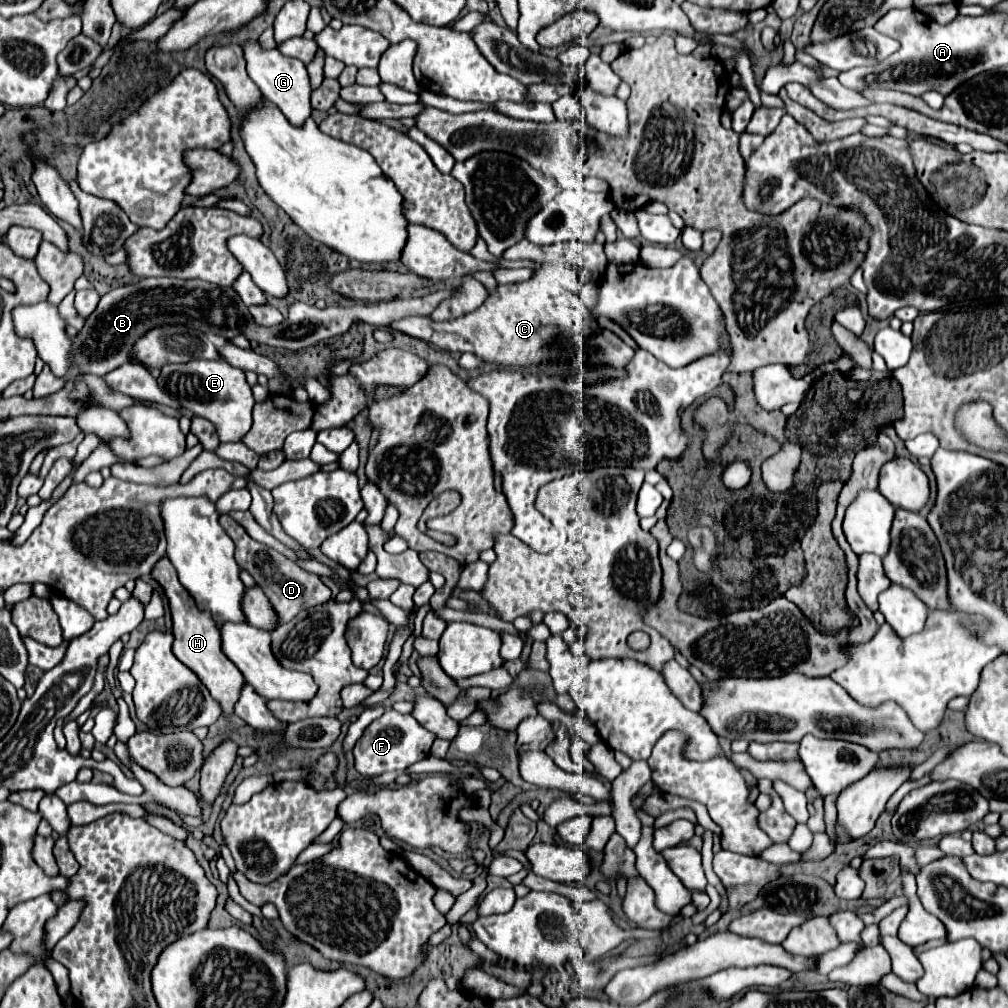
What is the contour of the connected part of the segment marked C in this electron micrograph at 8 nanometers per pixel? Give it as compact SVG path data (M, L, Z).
M521 239L501 257L533 259L539 261L541 267L535 269L535 275L529 281L497 285L487 301L473 313L461 315L453 321L433 321L431 317L405 317L401 321L389 323L389 329L421 339L425 343L439 345L441 349L451 353L471 351L485 361L513 367L527 367L549 359L559 359L559 337L565 339L567 345L575 345L581 353L587 353L587 365L615 365L623 369L631 361L633 349L627 347L611 331L599 329L597 321L591 321L589 309L579 299L581 283L575 275L575 267L585 267L599 273L607 265L603 245L567 241L539 247L527 239Z

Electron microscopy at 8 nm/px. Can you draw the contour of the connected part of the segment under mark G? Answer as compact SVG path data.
M249 39L241 47L247 61L247 73L253 79L253 83L259 87L263 97L275 103L289 123L303 125L305 119L311 115L311 103L309 103L311 85L309 85L309 75L305 65L299 59L285 57L279 49L263 49L257 39Z

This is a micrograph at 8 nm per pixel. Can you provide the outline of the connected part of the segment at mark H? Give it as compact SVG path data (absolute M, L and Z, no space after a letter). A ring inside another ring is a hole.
M163 557L161 561L157 561L157 567L153 567L153 579L163 587L163 593L169 601L169 609L171 609L171 621L173 621L173 653L175 657L179 657L181 663L185 663L201 681L203 685L211 691L211 695L221 703L223 707L223 715L231 715L233 707L239 699L241 687L245 685L245 679L241 675L241 671L225 657L225 653L221 651L221 637L219 637L219 629L211 617L211 613L205 613L201 609L197 609L193 597L189 595L189 591L183 589L183 585L177 579L177 571L173 569L171 561L167 557Z

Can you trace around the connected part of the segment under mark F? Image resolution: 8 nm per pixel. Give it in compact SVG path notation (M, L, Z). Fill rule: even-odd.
M387 709L383 713L383 717L373 721L365 729L361 739L355 743L355 749L353 749L355 769L367 777L375 777L375 775L381 775L387 771L405 771L407 767L411 767L413 763L417 763L429 755L429 749L435 739L437 739L437 735L429 733L425 727L421 727L411 715L403 715L393 709Z

